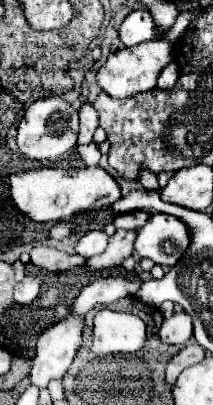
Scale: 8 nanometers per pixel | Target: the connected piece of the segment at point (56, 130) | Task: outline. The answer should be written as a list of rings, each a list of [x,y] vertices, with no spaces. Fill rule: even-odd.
[[[54,95],[52,97],[44,97],[40,101],[34,101],[20,125],[18,125],[18,149],[30,157],[30,159],[36,159],[36,161],[50,161],[54,163],[56,157],[64,155],[66,151],[70,151],[74,145],[76,145],[76,139],[78,139],[78,109],[72,107],[68,101],[64,101],[62,97]]]

